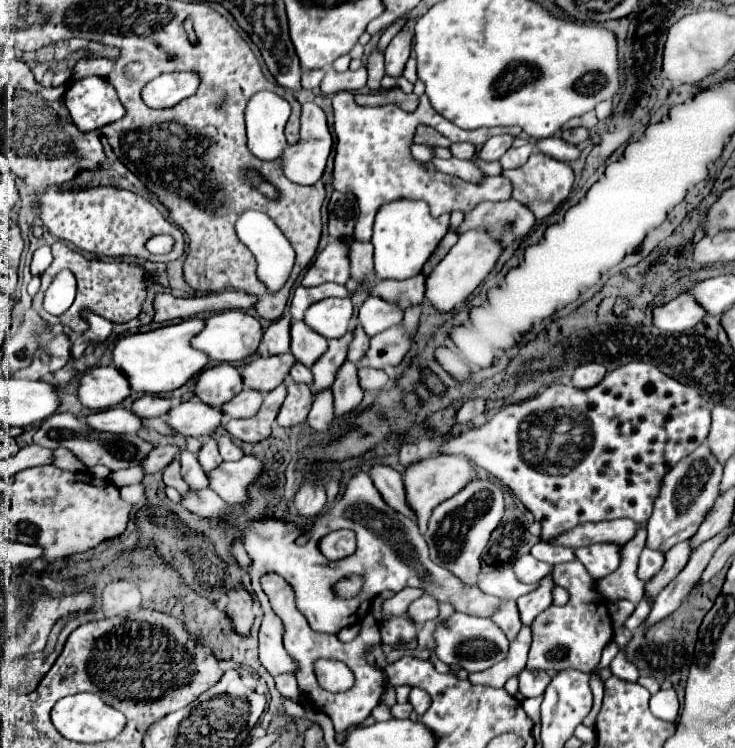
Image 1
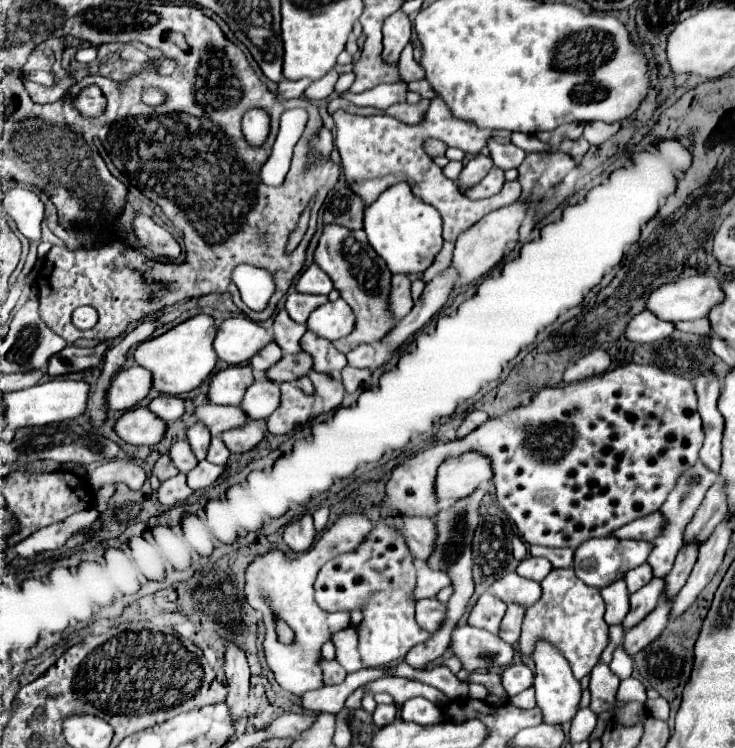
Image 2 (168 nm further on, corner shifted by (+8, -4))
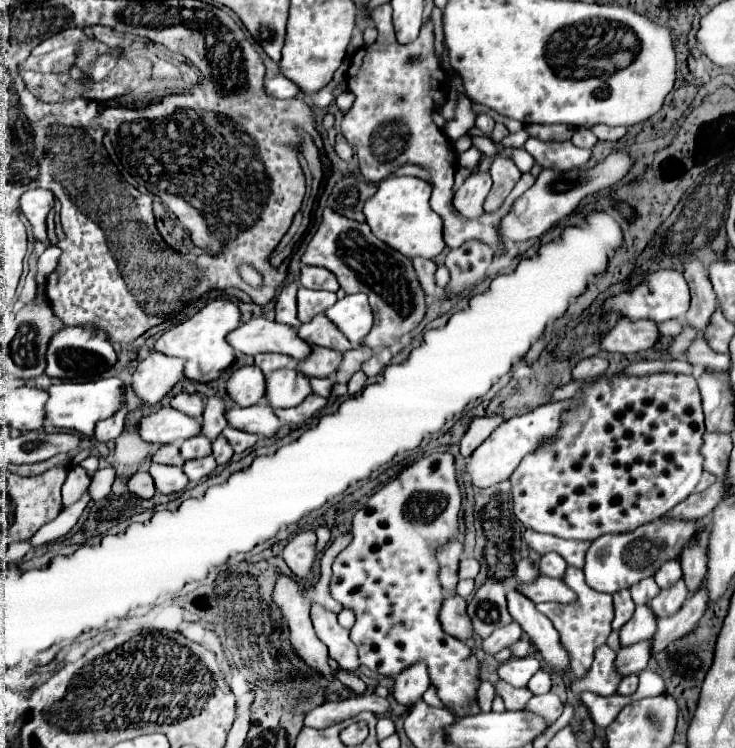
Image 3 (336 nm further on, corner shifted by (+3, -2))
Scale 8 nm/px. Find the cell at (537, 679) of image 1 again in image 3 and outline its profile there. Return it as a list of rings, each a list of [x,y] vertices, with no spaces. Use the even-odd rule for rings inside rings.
[[[533,656],[527,658],[509,658],[505,664],[501,664],[499,668],[499,678],[509,682],[515,688],[523,688],[527,686],[527,682],[531,680],[531,676],[541,668],[539,660]]]

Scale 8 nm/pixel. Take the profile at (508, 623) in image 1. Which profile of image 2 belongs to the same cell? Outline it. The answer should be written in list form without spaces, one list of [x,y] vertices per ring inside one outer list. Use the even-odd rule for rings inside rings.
[[[484,592],[478,598],[478,602],[474,604],[474,608],[470,610],[468,624],[482,628],[482,630],[488,630],[492,634],[498,634],[504,612],[506,612],[506,604],[500,598],[492,596],[490,592]]]

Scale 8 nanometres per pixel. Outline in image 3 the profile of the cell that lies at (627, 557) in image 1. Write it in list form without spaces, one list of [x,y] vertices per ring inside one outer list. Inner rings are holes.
[[[619,590],[613,594],[613,606],[615,606],[615,620],[613,620],[613,630],[619,630],[635,610],[635,604],[631,600],[629,590]]]

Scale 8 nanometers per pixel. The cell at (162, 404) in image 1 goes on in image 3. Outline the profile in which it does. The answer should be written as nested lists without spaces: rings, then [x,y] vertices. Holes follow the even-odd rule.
[[[177,394],[175,398],[171,398],[171,408],[191,416],[191,418],[197,418],[203,414],[203,402],[201,402],[201,396],[199,394]]]

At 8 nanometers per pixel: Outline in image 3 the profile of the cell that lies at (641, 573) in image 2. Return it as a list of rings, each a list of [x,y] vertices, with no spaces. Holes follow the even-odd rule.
[[[645,578],[645,580],[637,582],[637,584],[633,584],[629,588],[629,592],[631,592],[631,598],[633,598],[635,604],[649,604],[651,598],[659,592],[659,586],[655,584],[653,578]]]

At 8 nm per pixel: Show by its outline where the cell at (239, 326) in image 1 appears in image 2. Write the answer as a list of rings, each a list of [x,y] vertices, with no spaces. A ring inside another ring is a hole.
[[[236,316],[222,322],[218,328],[214,350],[220,360],[228,364],[242,364],[248,362],[264,344],[272,342],[272,334],[262,328],[258,322]]]

